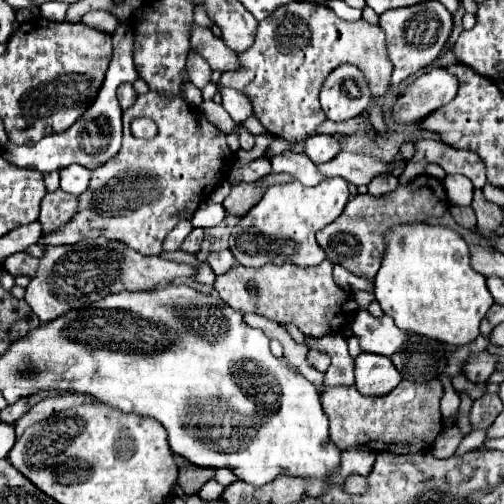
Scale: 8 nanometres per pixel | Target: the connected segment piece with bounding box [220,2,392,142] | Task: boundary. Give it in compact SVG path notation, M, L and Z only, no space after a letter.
M290 2L282 8L278 8L274 14L270 14L266 20L258 22L256 42L252 44L250 50L240 52L238 60L240 60L240 70L224 72L220 78L220 84L236 88L238 92L246 94L252 102L254 116L262 122L262 126L268 132L272 132L288 142L306 140L326 120L326 116L320 108L320 102L318 102L318 92L320 92L324 80L328 78L328 74L334 68L338 68L340 64L358 66L362 70L362 74L366 76L374 98L380 98L382 94L386 94L390 74L392 74L392 64L386 56L384 32L380 26L372 26L366 20L344 22L330 8L312 4L312 2Z

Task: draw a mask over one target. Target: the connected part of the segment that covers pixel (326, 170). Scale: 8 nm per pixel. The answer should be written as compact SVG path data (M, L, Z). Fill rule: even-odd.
M338 152L338 156L334 160L330 160L326 164L318 164L318 170L326 178L342 176L350 184L360 186L360 184L368 184L374 176L378 176L382 172L390 172L392 166L390 164L382 164L376 158L372 158L372 156Z

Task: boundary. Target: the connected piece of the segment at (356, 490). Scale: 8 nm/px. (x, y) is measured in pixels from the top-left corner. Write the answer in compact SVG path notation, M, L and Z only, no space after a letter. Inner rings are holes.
M358 474L350 475L344 481L344 489L350 494L364 494L366 492L366 480L365 477Z

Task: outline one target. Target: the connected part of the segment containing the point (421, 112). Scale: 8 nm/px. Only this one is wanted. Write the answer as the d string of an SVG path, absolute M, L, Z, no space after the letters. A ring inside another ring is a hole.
M444 66L416 78L394 104L394 114L400 122L422 120L440 106L454 100L460 88L458 78Z

